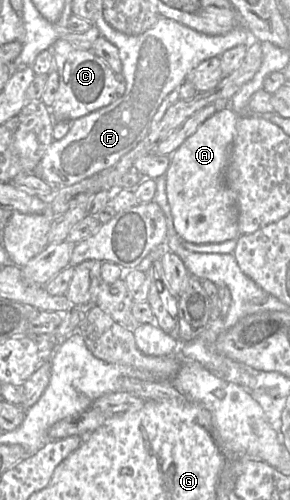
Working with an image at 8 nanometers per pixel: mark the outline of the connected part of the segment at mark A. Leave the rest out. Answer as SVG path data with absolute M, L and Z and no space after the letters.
M230 107L216 111L170 155L165 173L166 196L174 230L187 242L221 243L241 235L234 196L224 178L239 116Z

